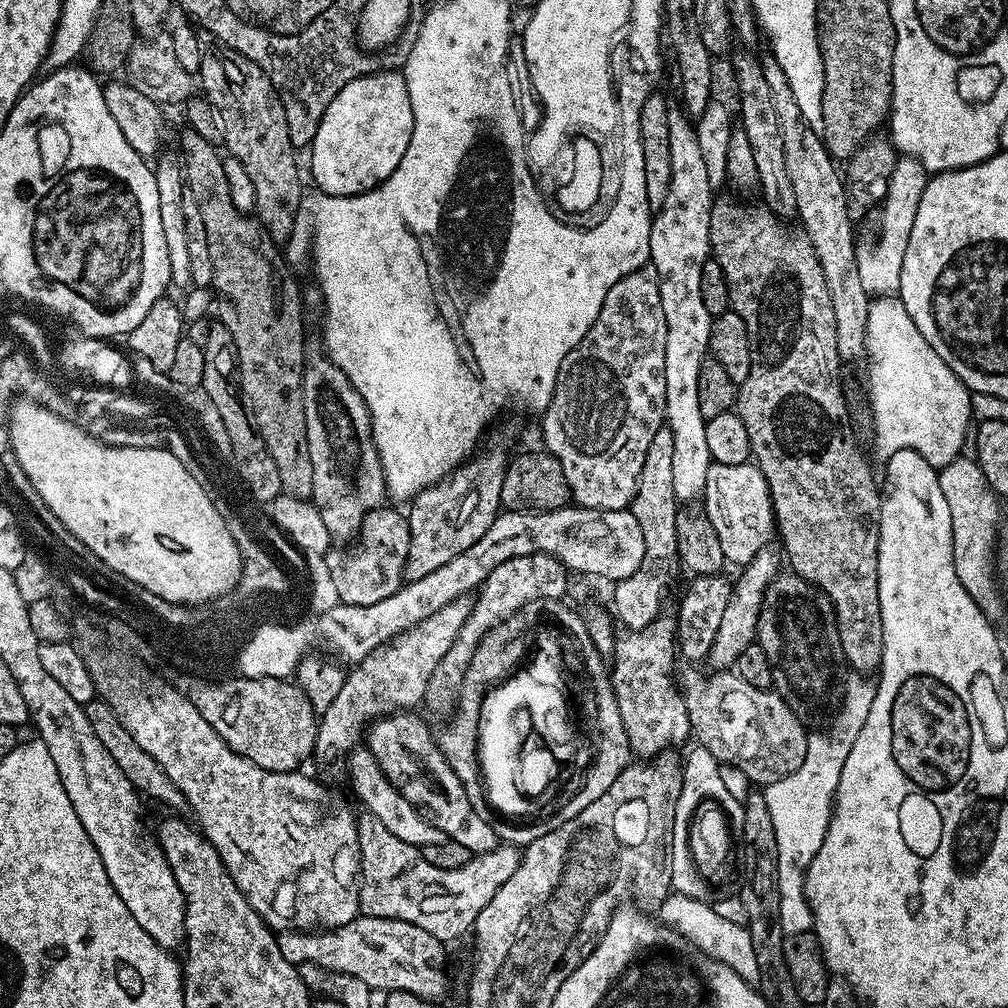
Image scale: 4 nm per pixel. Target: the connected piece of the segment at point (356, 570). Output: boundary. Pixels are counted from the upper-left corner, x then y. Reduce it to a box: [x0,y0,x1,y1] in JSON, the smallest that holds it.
[326,506,410,606]

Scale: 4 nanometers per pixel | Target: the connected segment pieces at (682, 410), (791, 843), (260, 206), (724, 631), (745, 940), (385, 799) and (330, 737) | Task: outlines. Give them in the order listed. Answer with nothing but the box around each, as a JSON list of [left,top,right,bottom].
[[650,106,714,502],[763,674,876,936],[198,38,302,242],[707,546,782,669],[658,894,760,985],[347,747,446,849],[316,599,469,756]]

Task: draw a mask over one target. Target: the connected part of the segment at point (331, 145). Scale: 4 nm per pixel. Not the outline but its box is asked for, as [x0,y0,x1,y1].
[310,71,414,196]

